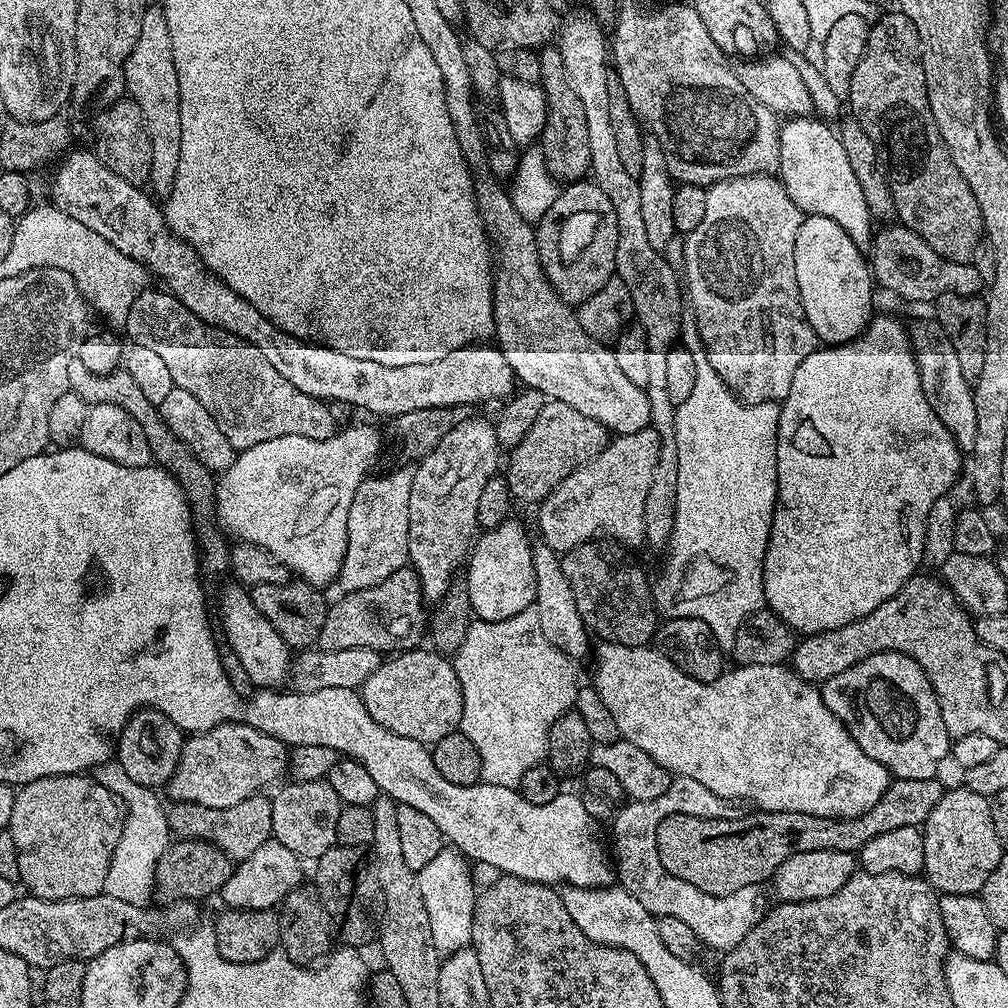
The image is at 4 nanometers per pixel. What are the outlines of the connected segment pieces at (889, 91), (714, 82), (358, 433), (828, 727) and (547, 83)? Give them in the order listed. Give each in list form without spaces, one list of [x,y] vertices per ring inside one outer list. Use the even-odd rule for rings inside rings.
[[[895,11],[886,13],[877,24],[869,27],[866,50],[854,70],[854,78],[850,78],[850,94],[846,104],[852,107],[849,108],[851,115],[862,122],[862,130],[870,134],[874,146],[878,146],[878,154],[884,159],[899,223],[914,230],[914,234],[938,250],[942,258],[966,264],[977,255],[982,244],[982,210],[978,206],[978,198],[974,198],[974,190],[970,190],[966,178],[962,178],[958,166],[954,166],[942,134],[938,134],[924,81],[924,49],[920,46],[918,30],[904,11]]]
[[[625,3],[616,14],[614,21],[616,33],[613,36],[611,33],[610,36],[610,56],[614,61],[614,71],[620,76],[622,86],[626,90],[626,98],[630,102],[632,113],[635,114],[637,120],[646,125],[647,131],[659,142],[662,154],[666,158],[668,173],[672,175],[673,181],[680,184],[711,186],[723,180],[733,180],[738,176],[753,176],[759,172],[765,174],[775,173],[780,166],[779,140],[781,121],[776,113],[772,112],[766,105],[763,105],[762,102],[758,102],[753,95],[746,92],[746,88],[742,86],[742,82],[737,76],[737,69],[728,65],[730,63],[729,57],[717,46],[714,38],[710,38],[710,30],[706,30],[702,18],[698,18],[698,14],[691,3],[664,4],[661,8],[654,9],[653,12],[648,8],[643,8],[640,4],[627,4]]]
[[[356,424],[353,428],[337,430],[333,436],[325,440],[314,438],[298,438],[298,434],[290,434],[286,438],[270,438],[270,442],[258,442],[258,446],[250,446],[243,449],[237,455],[236,461],[226,471],[219,473],[216,481],[216,518],[220,527],[224,529],[229,537],[245,544],[253,544],[262,550],[266,550],[276,559],[279,564],[284,565],[289,573],[295,574],[299,579],[313,584],[316,588],[323,589],[339,577],[344,559],[346,558],[346,518],[350,518],[350,502],[354,502],[354,494],[360,485],[369,479],[372,467],[380,456],[380,436],[368,424]]]
[[[617,644],[599,645],[596,652],[596,681],[594,687],[596,693],[602,698],[606,710],[614,717],[614,723],[618,725],[621,737],[629,740],[638,750],[646,750],[654,762],[658,762],[669,774],[694,778],[702,782],[702,786],[714,790],[727,800],[743,802],[749,800],[752,806],[765,812],[797,812],[798,814],[814,814],[815,816],[834,816],[847,818],[849,816],[861,816],[870,806],[874,806],[886,794],[890,783],[890,773],[882,762],[874,762],[862,746],[853,738],[848,726],[843,724],[826,706],[824,693],[813,681],[803,680],[791,667],[784,664],[767,664],[766,666],[754,666],[753,664],[741,664],[731,670],[725,670],[714,682],[698,682],[690,678],[670,658],[665,656],[656,646],[618,646]]]
[[[546,46],[540,51],[540,87],[547,98],[540,151],[553,178],[560,182],[581,181],[590,171],[590,134],[587,133],[586,110],[578,94],[570,89],[559,47]]]

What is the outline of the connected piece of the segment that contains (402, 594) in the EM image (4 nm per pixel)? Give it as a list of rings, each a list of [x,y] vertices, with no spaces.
[[[410,566],[400,568],[386,582],[378,586],[370,586],[370,590],[345,592],[339,597],[337,604],[333,603],[326,614],[326,622],[322,622],[322,634],[318,641],[319,651],[354,650],[354,646],[370,646],[370,650],[378,650],[381,654],[402,653],[409,651],[421,643],[426,636],[426,601],[420,593],[420,579]]]

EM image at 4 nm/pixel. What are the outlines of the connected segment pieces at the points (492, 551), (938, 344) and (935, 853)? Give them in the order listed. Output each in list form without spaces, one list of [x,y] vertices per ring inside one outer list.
[[[508,518],[475,541],[466,561],[466,583],[472,611],[482,620],[505,620],[524,612],[536,602],[532,544],[520,524]]]
[[[932,318],[911,325],[910,335],[912,350],[916,354],[916,365],[920,371],[922,390],[934,414],[938,414],[938,422],[946,426],[961,453],[971,453],[974,437],[978,434],[978,414],[974,410],[973,385],[968,384],[966,378],[962,378],[962,370],[958,367],[958,354],[954,354],[950,338],[944,332],[943,326]]]
[[[957,786],[949,787],[944,797],[930,810],[922,825],[924,833],[924,870],[923,875],[937,893],[979,894],[982,886],[986,886],[986,878],[990,878],[994,866],[998,866],[1001,856],[1006,850],[998,842],[998,830],[994,830],[994,817],[990,814],[990,799],[982,794],[974,794],[974,790]]]

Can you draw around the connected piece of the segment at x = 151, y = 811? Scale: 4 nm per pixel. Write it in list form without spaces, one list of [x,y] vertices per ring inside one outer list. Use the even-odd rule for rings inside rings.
[[[119,762],[99,764],[94,770],[94,779],[105,784],[114,793],[126,813],[122,838],[118,838],[118,846],[112,855],[103,895],[122,898],[134,904],[140,894],[144,894],[146,878],[150,882],[150,876],[156,876],[158,858],[170,843],[168,814],[165,805],[160,805],[160,800],[156,797],[159,795],[151,788],[138,786],[138,782],[134,782],[134,778],[130,778],[130,774],[122,770]]]

